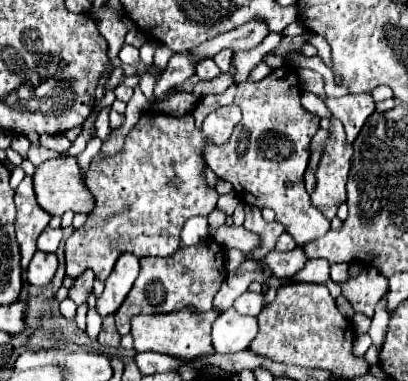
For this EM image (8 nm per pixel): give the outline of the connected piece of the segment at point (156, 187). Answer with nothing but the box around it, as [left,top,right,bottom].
[65,106,241,282]

